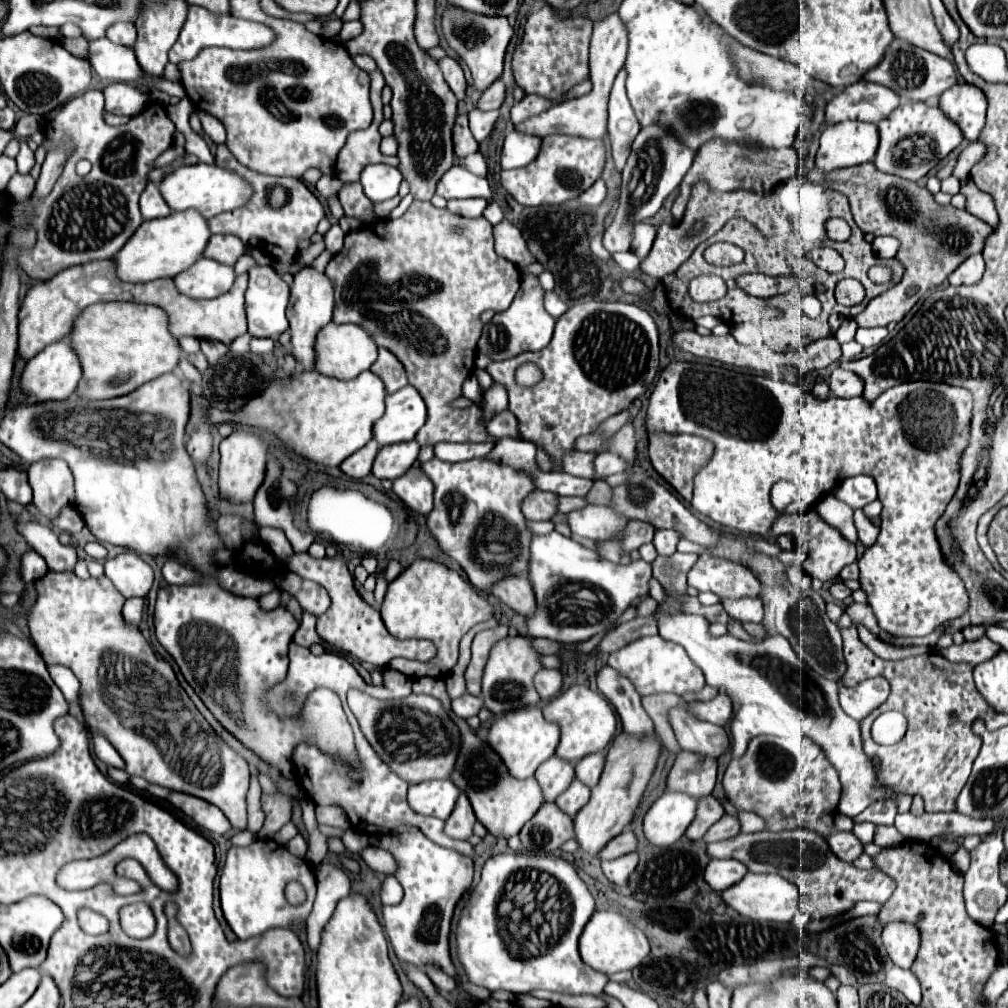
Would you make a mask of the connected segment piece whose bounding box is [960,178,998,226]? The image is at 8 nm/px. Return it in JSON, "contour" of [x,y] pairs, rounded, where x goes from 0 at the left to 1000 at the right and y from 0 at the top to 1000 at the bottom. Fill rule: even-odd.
{"contour":[[[962,177],[954,179],[952,190],[958,194],[958,208],[962,212],[966,212],[968,216],[974,216],[982,224],[988,224],[990,212],[988,212],[988,206],[986,206],[986,198],[980,190],[970,188],[968,183]]]}

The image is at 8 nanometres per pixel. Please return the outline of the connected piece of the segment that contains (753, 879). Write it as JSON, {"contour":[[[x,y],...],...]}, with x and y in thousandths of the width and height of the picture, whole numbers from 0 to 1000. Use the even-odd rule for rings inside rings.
{"contour":[[[742,865],[732,877],[716,885],[716,893],[746,913],[764,913],[764,915],[784,915],[794,905],[794,887],[792,881],[772,867],[748,867]]]}

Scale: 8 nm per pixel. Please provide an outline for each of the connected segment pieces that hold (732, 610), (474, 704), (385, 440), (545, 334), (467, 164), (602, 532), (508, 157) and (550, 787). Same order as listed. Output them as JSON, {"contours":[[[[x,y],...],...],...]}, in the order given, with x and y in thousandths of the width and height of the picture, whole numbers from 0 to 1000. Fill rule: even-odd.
{"contours":[[[[734,593],[734,595],[718,595],[718,605],[724,609],[724,613],[738,617],[756,617],[758,615],[758,603],[754,593]]],[[[458,688],[456,692],[448,694],[448,704],[456,712],[466,712],[472,710],[474,704],[478,702],[478,692],[472,692],[468,688]]],[[[401,383],[399,387],[383,393],[383,409],[371,423],[371,437],[377,442],[411,437],[413,429],[423,419],[423,401],[413,385]]],[[[518,274],[518,284],[516,290],[512,292],[510,300],[506,302],[504,308],[490,312],[490,315],[480,321],[478,333],[474,337],[474,347],[488,357],[504,357],[510,355],[518,349],[534,349],[540,347],[548,335],[548,327],[552,317],[540,308],[538,304],[538,284],[532,274]]],[[[476,151],[466,153],[462,159],[454,159],[454,163],[460,165],[460,167],[464,167],[466,171],[470,171],[470,173],[474,173],[474,175],[482,175],[482,169],[484,169],[482,157],[480,157]]],[[[579,502],[577,506],[569,506],[563,510],[563,522],[567,530],[585,536],[607,534],[621,522],[621,514],[615,514],[603,502]]],[[[508,129],[508,131],[502,135],[502,139],[500,139],[496,165],[498,165],[500,169],[524,165],[524,163],[534,155],[536,145],[538,145],[538,137]]],[[[548,750],[538,760],[534,760],[532,774],[538,780],[540,794],[550,796],[552,790],[558,788],[569,774],[569,758],[554,750]]]]}

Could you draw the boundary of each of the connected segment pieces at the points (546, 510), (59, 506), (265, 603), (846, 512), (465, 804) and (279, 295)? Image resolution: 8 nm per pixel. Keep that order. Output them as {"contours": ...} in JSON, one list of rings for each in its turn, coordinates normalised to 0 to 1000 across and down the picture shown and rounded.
{"contours":[[[[530,486],[518,496],[518,510],[524,516],[546,516],[552,510],[552,490]]],[[[40,456],[28,464],[28,478],[34,486],[34,502],[36,506],[48,514],[50,518],[69,500],[73,500],[73,474],[65,458],[62,456]]],[[[275,583],[272,585],[272,587],[269,587],[268,589],[262,590],[257,594],[257,599],[262,605],[270,605],[274,602],[276,602],[278,598],[278,592],[279,592],[280,585]]],[[[821,492],[817,494],[812,502],[810,502],[813,514],[817,518],[821,518],[823,522],[831,524],[833,530],[841,536],[841,538],[851,538],[851,532],[849,532],[849,524],[847,524],[847,518],[845,518],[845,510],[847,506],[843,502],[839,502],[837,498],[831,498],[831,494],[827,492]]],[[[456,788],[450,806],[442,813],[442,827],[446,827],[448,831],[464,833],[468,829],[468,817],[470,815],[472,815],[472,810],[468,806],[468,800],[466,800],[462,788]]],[[[254,264],[246,272],[248,272],[248,280],[244,288],[244,313],[246,313],[248,333],[256,333],[256,335],[278,333],[282,327],[286,327],[284,304],[288,298],[288,284],[268,264]]]]}

